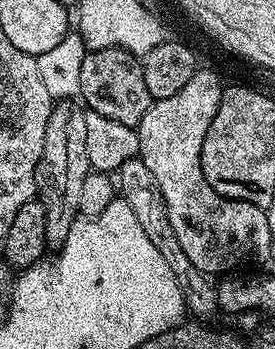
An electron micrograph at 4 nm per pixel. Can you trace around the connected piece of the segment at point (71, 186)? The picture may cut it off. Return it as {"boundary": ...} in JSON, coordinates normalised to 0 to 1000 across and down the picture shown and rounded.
{"boundary":[[[229,284],[189,309],[164,364],[156,453],[127,479],[135,573],[164,605],[164,691],[175,705],[225,708],[236,696],[291,619],[295,533],[309,524],[309,501],[335,493],[324,444],[309,444],[309,321],[276,301]]]}

